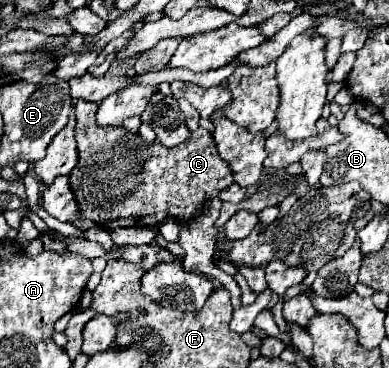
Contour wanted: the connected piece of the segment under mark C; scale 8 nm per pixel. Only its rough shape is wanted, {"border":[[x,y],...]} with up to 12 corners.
{"border":[[75,103],[81,215],[187,223],[233,183],[209,131],[177,147]]}

